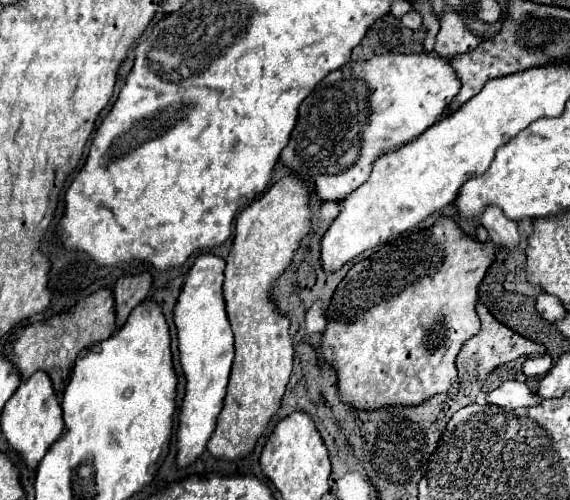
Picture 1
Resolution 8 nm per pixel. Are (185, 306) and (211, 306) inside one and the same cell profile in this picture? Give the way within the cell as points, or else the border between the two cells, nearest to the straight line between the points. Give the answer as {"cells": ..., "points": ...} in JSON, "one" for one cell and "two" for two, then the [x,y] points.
{"cells":"one","points":[[196,303]]}

